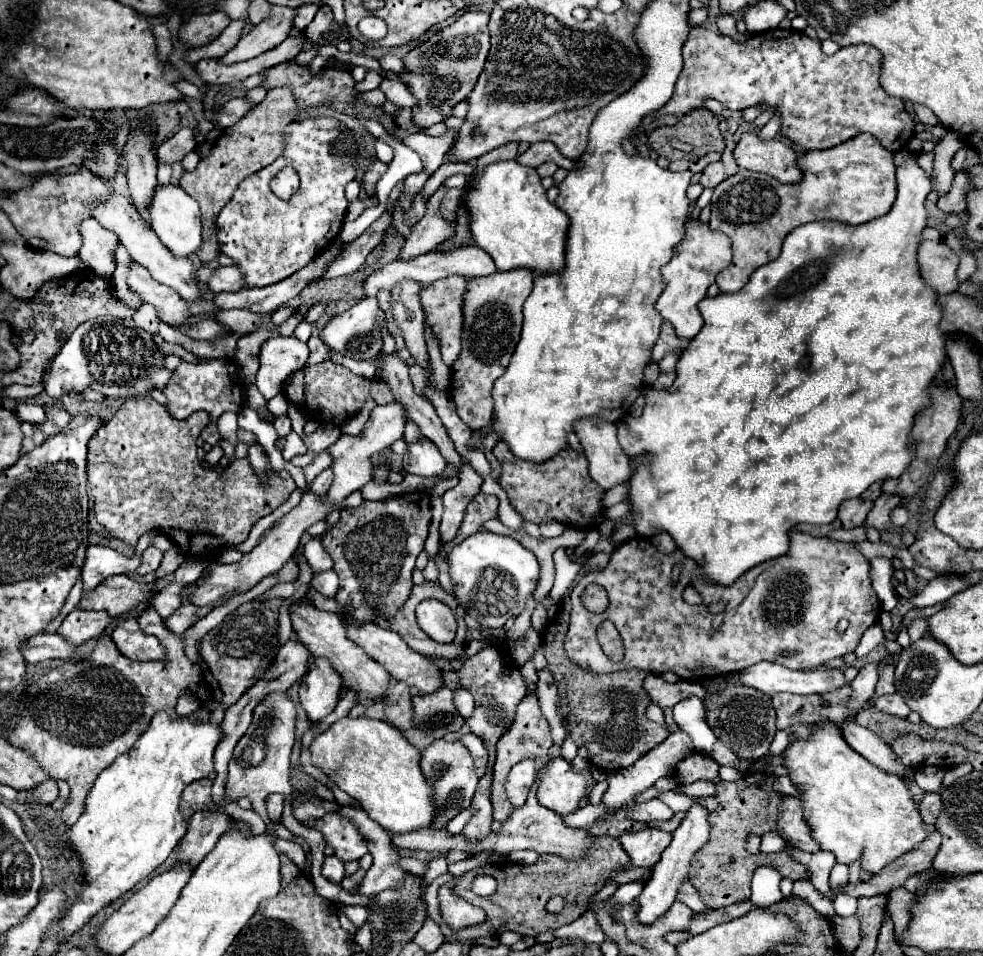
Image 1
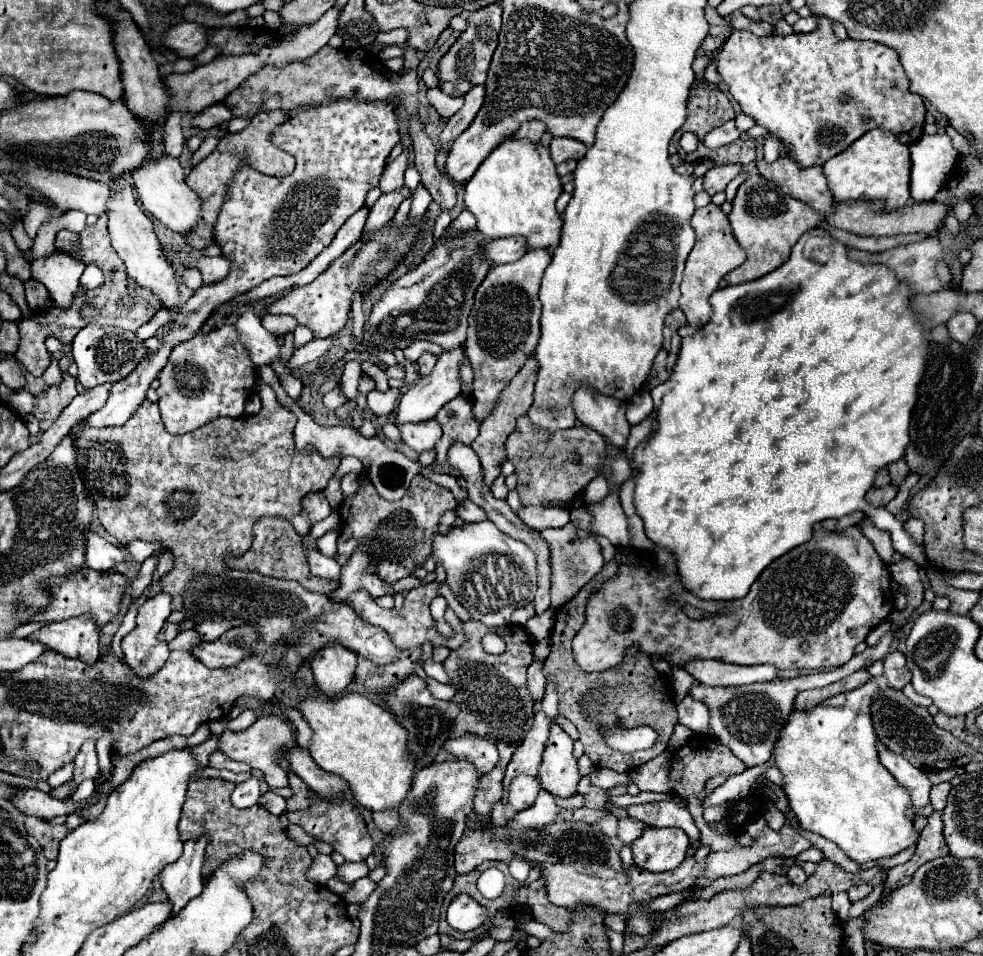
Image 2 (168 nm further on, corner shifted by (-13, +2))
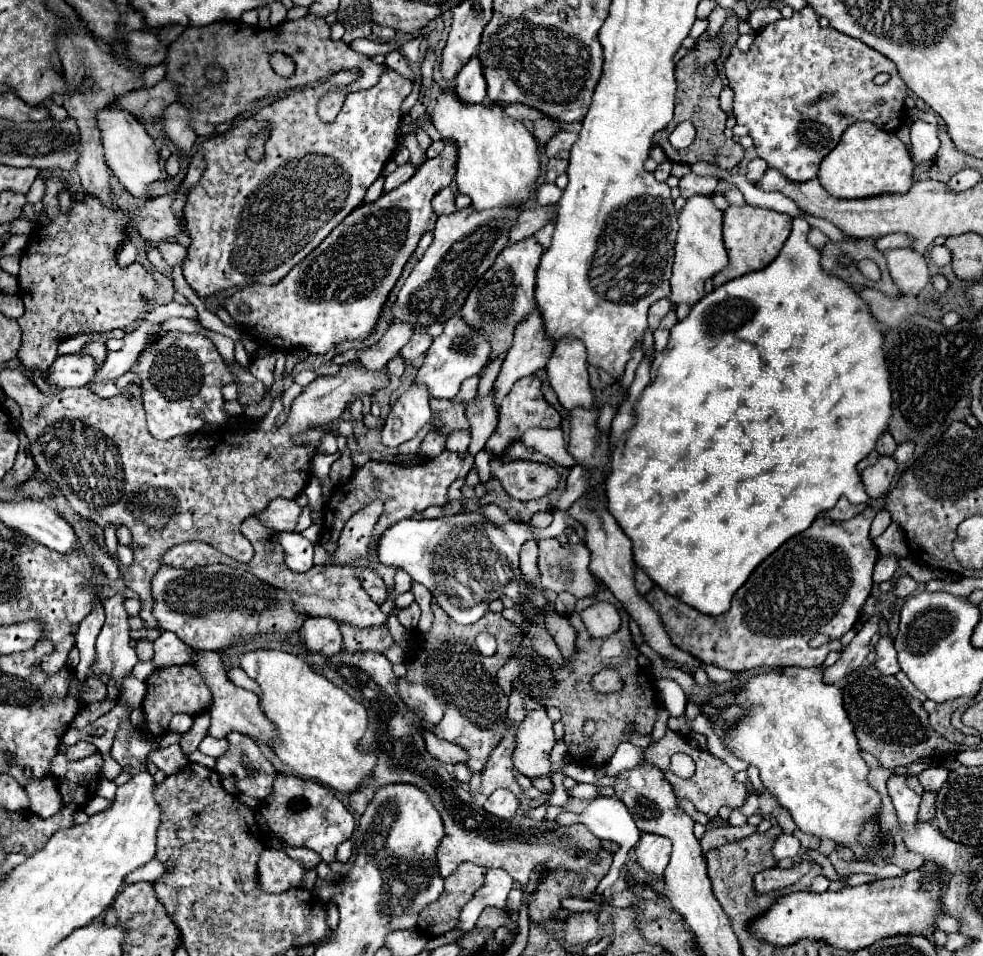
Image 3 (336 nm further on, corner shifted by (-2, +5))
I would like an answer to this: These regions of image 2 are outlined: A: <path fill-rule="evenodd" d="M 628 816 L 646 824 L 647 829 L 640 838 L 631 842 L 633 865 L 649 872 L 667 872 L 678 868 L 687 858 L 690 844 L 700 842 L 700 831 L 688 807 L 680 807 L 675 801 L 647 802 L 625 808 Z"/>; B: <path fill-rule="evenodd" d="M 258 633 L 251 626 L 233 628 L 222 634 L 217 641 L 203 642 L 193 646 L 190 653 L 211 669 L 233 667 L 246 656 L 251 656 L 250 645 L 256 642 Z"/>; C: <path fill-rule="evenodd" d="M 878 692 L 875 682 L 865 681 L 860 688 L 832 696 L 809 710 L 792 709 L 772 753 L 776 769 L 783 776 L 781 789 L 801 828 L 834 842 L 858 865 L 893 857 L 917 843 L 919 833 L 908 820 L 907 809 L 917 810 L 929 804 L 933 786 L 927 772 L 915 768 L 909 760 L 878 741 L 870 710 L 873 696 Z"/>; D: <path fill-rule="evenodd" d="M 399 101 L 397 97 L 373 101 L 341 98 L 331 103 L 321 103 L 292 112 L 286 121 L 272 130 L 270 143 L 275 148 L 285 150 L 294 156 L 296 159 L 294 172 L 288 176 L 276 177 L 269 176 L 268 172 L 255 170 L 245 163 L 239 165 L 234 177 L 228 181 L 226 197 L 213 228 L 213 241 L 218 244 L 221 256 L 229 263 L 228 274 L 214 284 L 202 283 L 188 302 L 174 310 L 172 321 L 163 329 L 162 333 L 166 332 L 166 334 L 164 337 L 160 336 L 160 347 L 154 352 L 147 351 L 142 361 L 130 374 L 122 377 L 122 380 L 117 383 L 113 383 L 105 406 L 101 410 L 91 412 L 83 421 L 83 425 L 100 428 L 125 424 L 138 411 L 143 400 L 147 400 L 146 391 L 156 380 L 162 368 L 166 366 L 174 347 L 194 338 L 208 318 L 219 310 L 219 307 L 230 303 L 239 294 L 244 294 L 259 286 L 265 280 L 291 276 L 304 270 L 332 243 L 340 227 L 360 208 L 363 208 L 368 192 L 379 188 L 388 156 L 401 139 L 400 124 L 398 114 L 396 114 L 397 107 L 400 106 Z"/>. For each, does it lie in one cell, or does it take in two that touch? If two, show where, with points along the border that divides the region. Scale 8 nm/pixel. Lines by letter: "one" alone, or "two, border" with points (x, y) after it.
A: two, border (647, 827), (678, 827), (690, 843)
B: one
C: two, border (877, 740), (876, 750), (878, 759), (908, 793), (911, 808)
D: one

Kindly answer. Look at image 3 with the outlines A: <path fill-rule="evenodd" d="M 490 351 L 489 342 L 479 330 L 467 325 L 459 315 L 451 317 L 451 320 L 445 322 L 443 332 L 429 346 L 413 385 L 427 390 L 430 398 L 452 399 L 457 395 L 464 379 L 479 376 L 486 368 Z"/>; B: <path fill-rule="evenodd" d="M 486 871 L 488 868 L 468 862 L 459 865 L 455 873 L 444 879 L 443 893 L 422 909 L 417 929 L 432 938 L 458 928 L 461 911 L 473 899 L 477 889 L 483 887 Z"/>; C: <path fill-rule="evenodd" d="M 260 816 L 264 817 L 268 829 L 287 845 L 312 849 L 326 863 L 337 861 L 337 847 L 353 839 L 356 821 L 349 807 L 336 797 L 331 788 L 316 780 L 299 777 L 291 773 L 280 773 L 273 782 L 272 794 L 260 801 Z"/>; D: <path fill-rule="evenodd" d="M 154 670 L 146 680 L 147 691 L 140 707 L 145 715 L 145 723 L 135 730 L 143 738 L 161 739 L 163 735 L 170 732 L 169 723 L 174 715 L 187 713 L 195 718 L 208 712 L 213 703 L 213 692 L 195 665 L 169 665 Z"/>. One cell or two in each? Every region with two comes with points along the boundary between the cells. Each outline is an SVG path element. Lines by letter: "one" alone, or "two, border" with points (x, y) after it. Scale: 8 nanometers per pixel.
A: one
B: one
C: one
D: one

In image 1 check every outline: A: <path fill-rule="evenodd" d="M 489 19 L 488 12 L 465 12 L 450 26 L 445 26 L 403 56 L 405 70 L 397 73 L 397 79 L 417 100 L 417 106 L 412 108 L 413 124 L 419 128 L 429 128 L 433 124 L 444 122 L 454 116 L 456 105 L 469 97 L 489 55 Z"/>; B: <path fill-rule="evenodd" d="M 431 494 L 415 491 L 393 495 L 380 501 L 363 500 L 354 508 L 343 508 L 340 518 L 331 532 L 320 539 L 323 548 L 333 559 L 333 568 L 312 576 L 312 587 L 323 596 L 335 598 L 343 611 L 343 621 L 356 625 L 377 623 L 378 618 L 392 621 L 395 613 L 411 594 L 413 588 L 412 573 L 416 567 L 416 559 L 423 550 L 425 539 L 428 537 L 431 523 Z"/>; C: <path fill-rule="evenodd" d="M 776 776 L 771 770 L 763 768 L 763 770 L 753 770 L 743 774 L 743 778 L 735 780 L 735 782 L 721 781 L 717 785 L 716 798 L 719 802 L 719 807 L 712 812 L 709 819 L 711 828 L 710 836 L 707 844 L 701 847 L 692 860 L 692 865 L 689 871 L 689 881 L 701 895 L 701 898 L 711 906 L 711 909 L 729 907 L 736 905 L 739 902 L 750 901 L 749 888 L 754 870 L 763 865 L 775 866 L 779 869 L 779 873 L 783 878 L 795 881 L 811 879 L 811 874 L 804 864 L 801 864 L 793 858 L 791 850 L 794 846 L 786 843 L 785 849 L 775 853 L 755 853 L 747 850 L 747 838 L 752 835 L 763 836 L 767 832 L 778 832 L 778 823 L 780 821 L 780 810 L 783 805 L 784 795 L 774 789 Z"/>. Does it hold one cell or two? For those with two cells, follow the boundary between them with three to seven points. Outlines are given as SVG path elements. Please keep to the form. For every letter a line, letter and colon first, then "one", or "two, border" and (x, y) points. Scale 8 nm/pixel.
A: one
B: two, border (331, 569), (336, 573), (338, 579), (338, 589), (335, 597)
C: one

